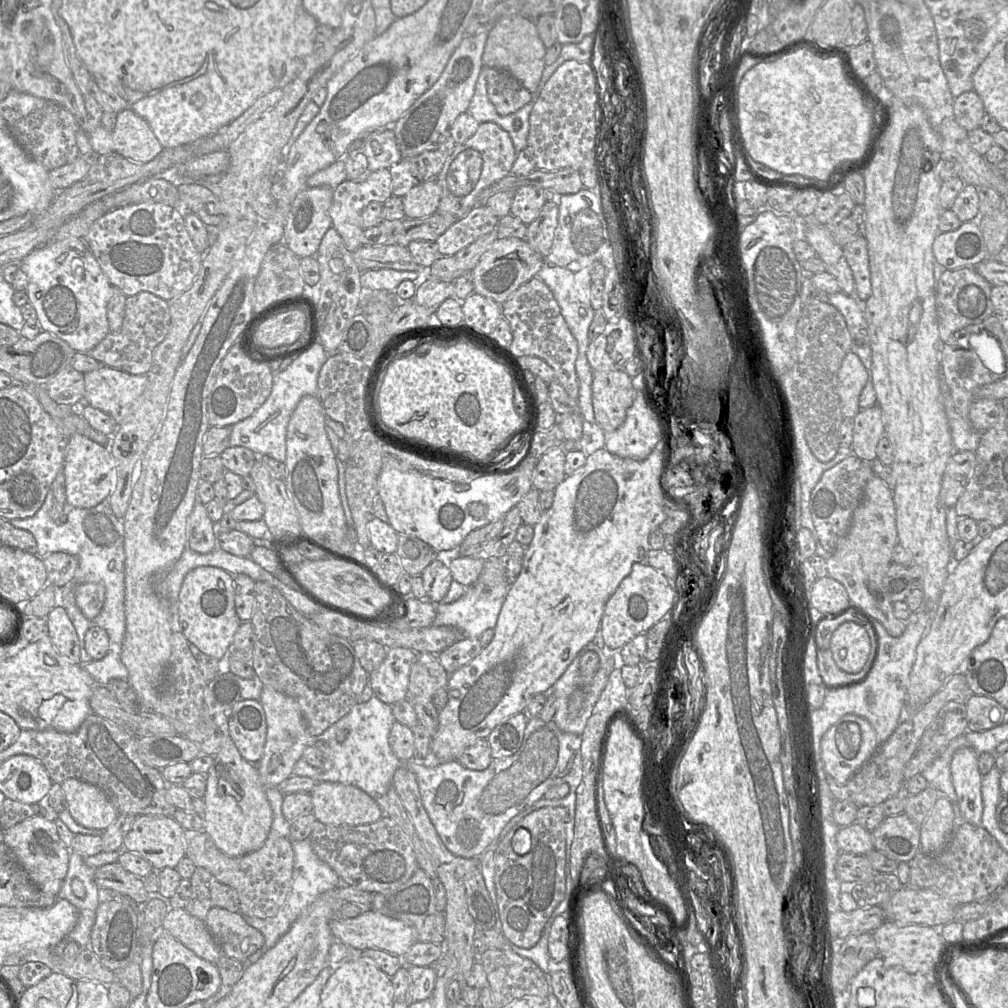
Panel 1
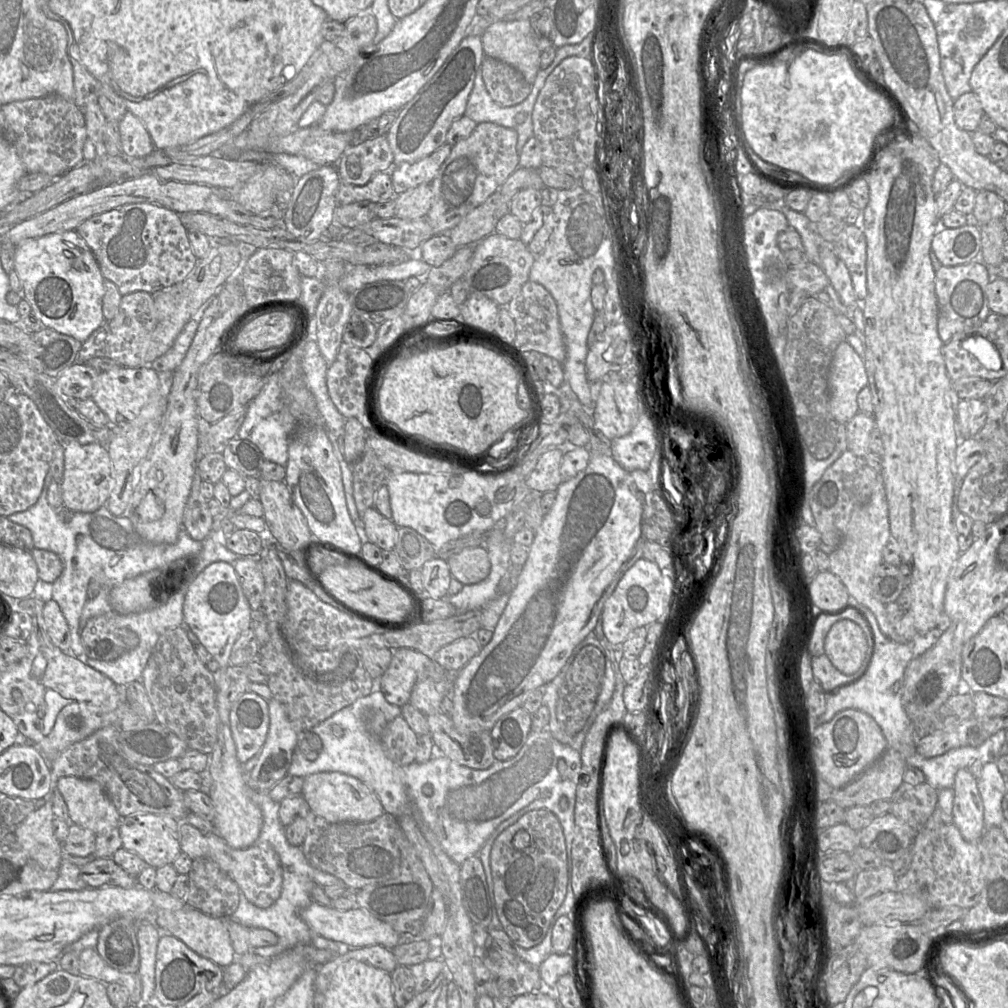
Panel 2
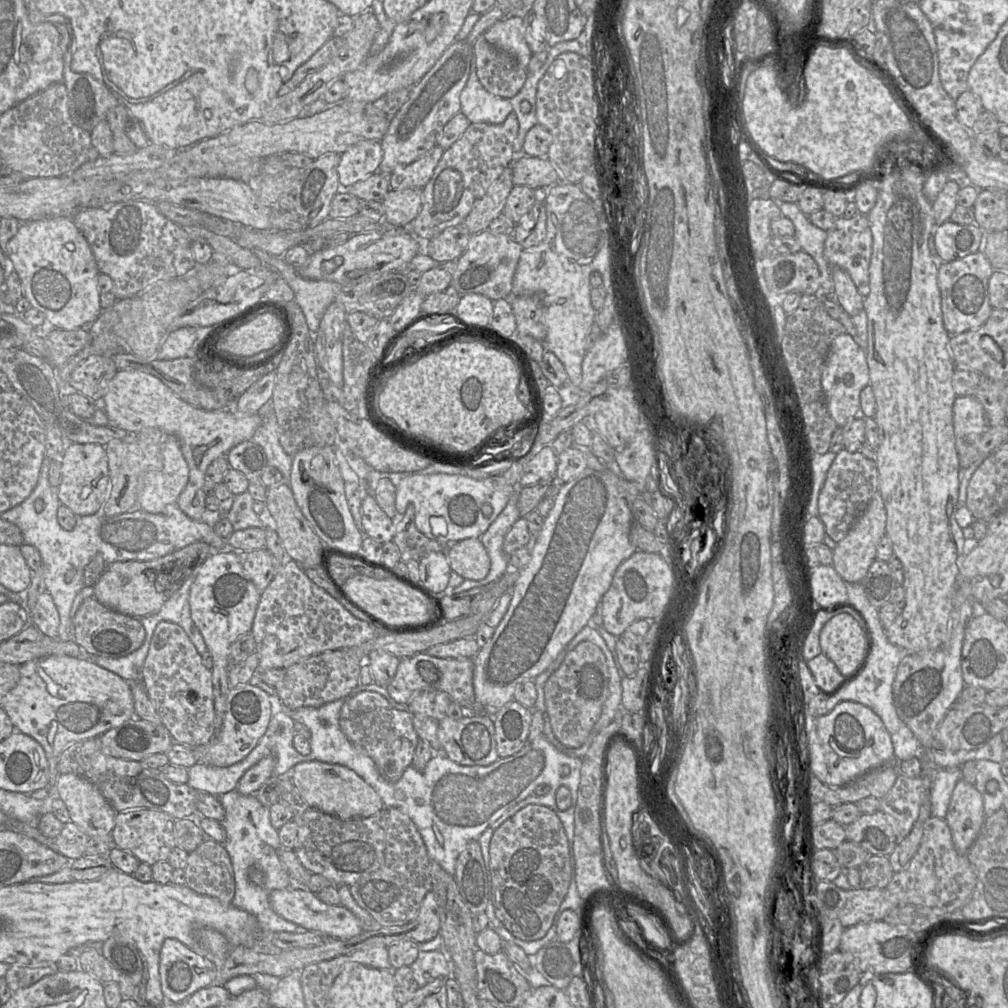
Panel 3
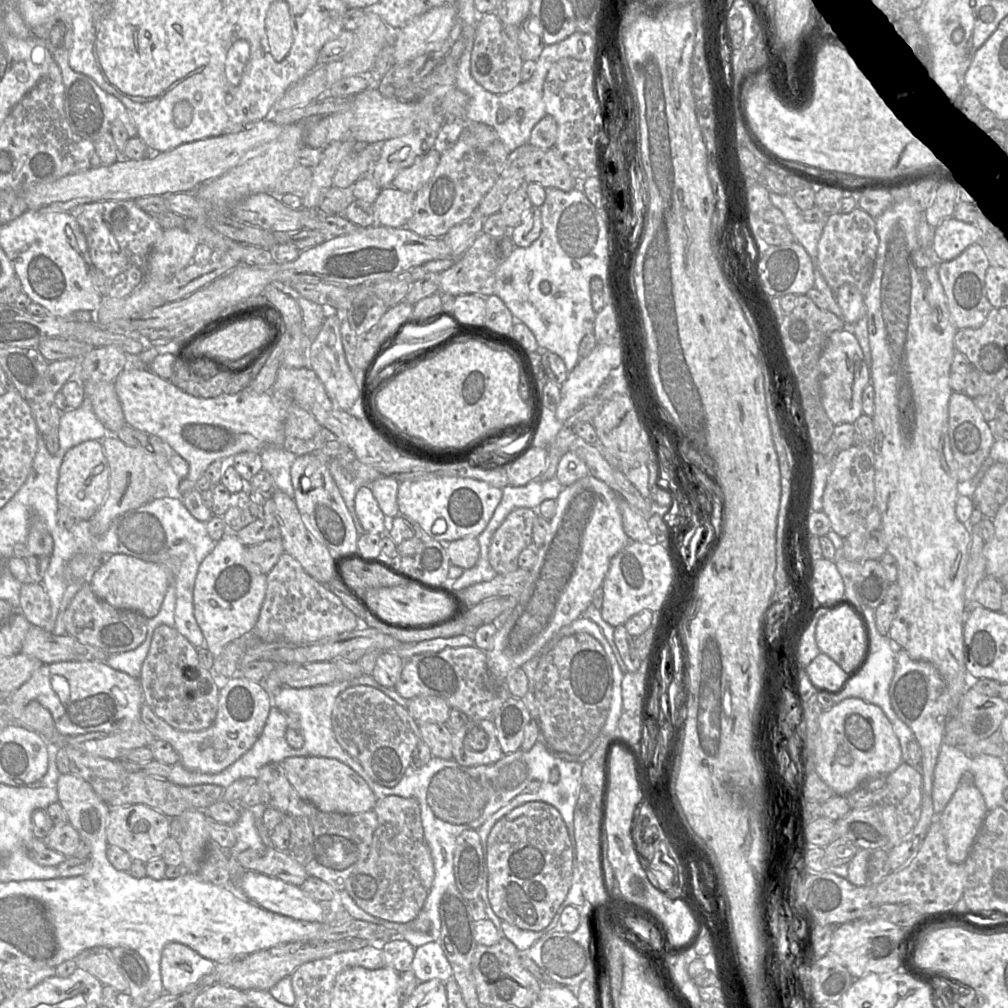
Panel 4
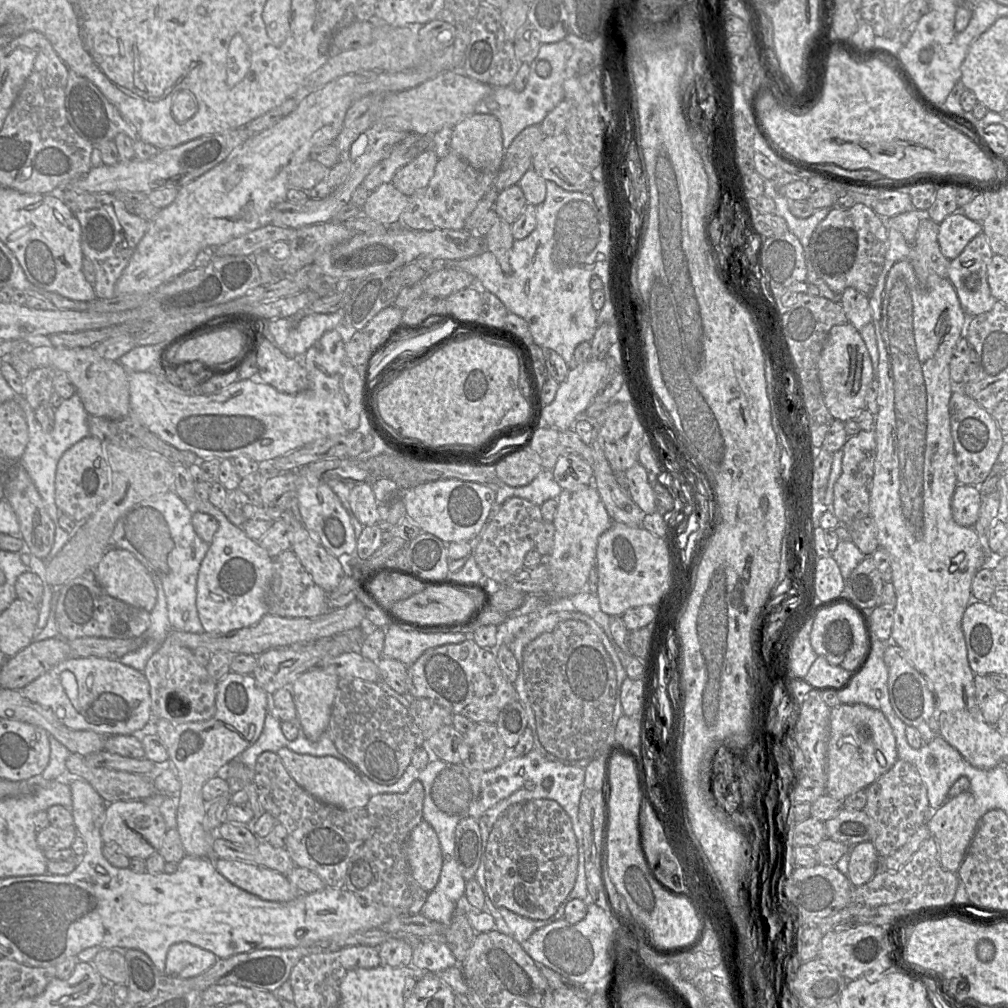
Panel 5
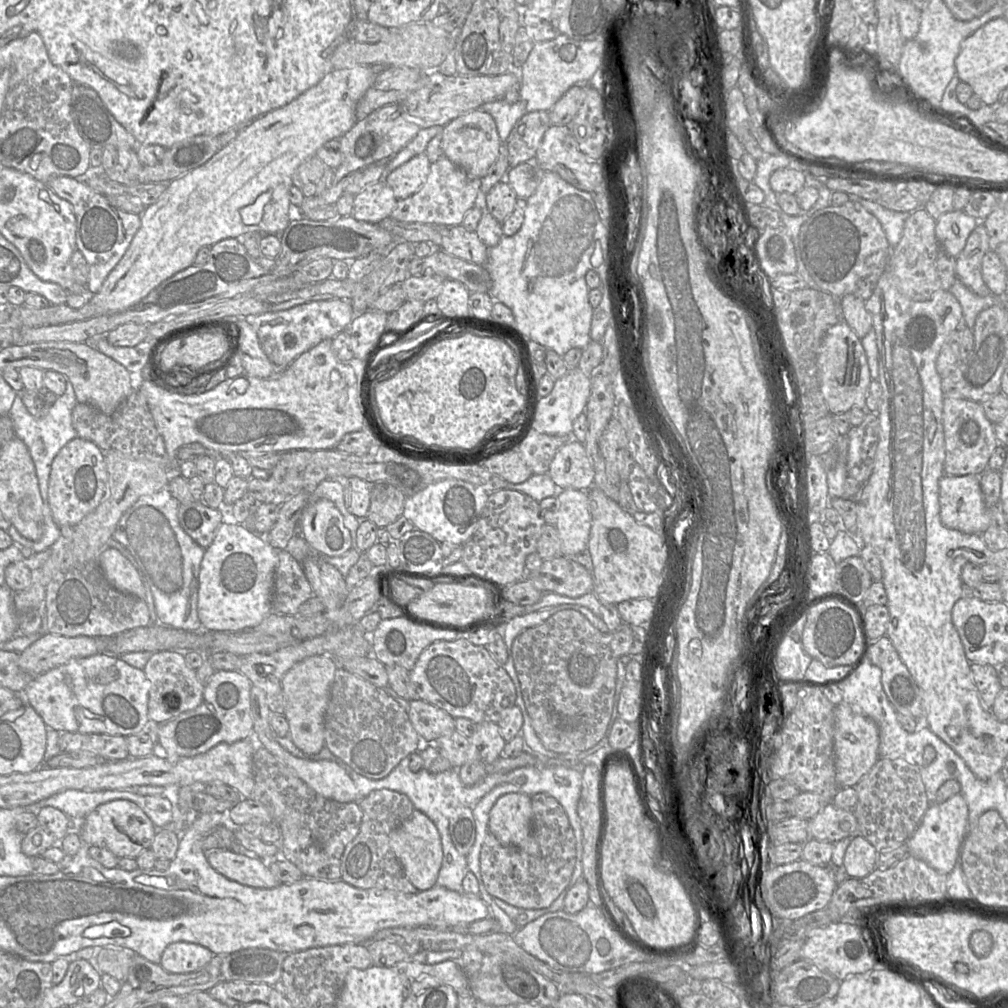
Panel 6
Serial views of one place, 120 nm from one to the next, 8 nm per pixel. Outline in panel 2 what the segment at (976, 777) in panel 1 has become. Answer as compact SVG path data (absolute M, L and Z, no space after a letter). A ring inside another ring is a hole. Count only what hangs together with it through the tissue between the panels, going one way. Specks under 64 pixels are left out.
M968 768L959 769L953 786L953 824L968 842L977 842L985 831L984 805L978 780Z

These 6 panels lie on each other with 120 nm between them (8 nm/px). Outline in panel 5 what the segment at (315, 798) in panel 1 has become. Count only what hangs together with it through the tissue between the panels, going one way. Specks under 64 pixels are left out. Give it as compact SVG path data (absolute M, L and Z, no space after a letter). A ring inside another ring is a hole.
M281 748L276 752L291 778L319 801L343 809L365 808L371 796L359 776L342 761L332 757L316 757Z

